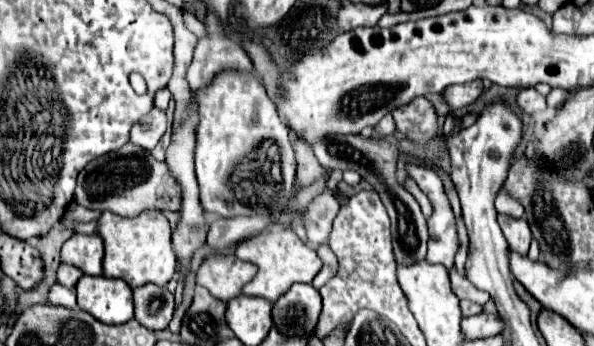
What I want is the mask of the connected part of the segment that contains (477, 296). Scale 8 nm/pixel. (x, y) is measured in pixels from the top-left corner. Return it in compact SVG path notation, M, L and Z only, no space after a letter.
M455 266L449 270L449 276L451 276L451 288L459 296L459 300L471 300L471 302L477 302L481 306L489 300L489 294L483 292L483 290L477 290L475 286L471 286L471 282L465 276L461 276L455 270Z

